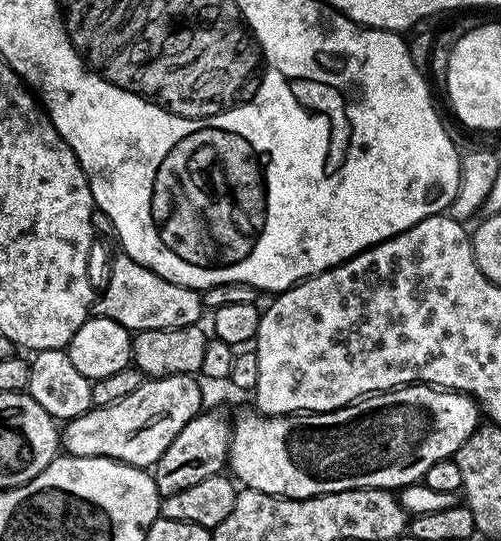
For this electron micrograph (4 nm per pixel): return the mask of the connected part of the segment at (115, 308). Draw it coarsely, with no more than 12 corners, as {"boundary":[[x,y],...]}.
{"boundary":[[117,253],[94,311],[128,332],[195,327],[201,292]]}

